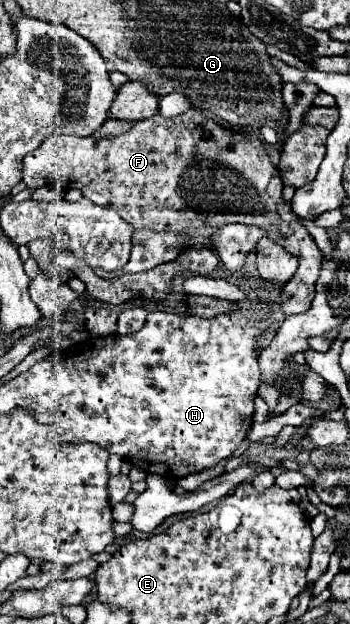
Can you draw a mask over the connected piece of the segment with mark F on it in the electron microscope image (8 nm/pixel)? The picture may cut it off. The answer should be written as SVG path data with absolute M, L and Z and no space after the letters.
M188 109L186 113L182 115L176 115L172 119L166 119L162 115L154 115L150 119L144 119L144 121L138 121L132 125L132 129L120 137L110 137L110 139L96 139L96 137L72 137L72 135L64 135L64 133L56 133L48 139L44 139L44 143L28 153L24 157L24 169L22 169L22 181L30 187L30 189L36 189L36 187L42 187L42 185L60 185L60 187L70 187L70 189L80 189L82 195L86 199L90 199L92 203L98 203L102 207L112 207L114 211L118 211L122 215L124 221L128 221L134 229L152 229L152 231L186 231L192 227L192 223L196 225L210 225L210 227L222 227L222 225L228 225L228 223L242 223L242 225L258 225L266 231L266 237L270 237L272 241L276 241L278 245L282 245L288 253L296 255L296 259L300 261L298 265L298 271L296 275L290 279L290 283L286 283L282 287L282 293L278 297L278 305L280 305L280 311L284 315L298 315L298 313L304 313L310 309L310 303L314 299L314 285L316 285L316 279L320 275L320 265L322 265L322 253L318 251L318 245L314 243L314 239L310 237L310 233L306 231L306 227L302 227L298 223L298 217L292 213L290 209L290 203L282 203L282 181L278 179L278 171L272 167L270 163L270 157L264 149L264 143L256 137L256 135L248 135L248 133L238 133L238 131L232 131L232 129L226 129L222 127L220 123L216 123L214 119L208 119L202 111L198 109Z

